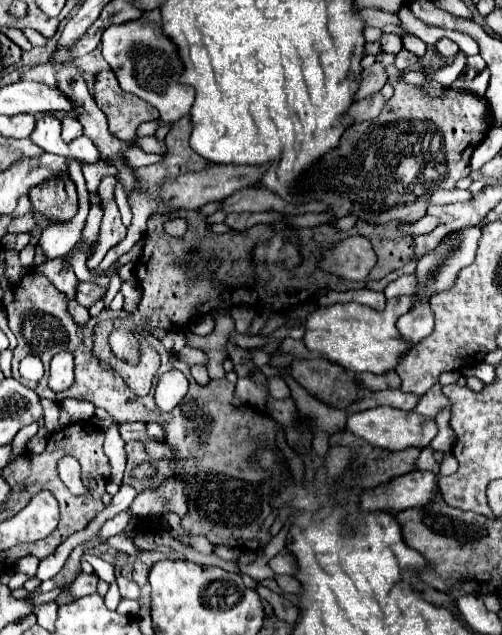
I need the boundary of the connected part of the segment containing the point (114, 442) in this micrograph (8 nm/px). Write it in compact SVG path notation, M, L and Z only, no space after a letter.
M112 424L110 430L106 432L106 442L104 442L104 452L110 458L112 464L112 482L120 484L122 482L122 474L126 468L126 452L124 452L124 440L118 432L118 424Z

